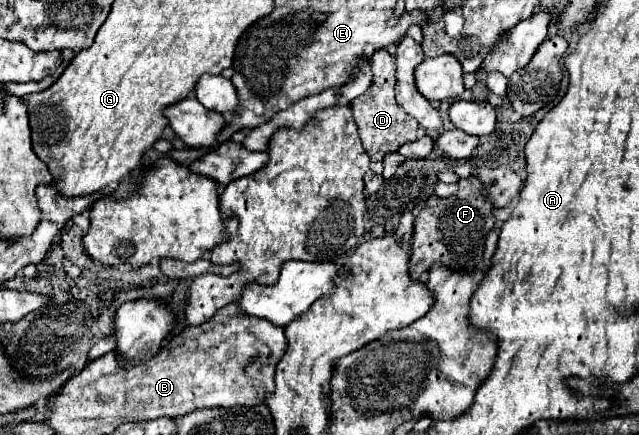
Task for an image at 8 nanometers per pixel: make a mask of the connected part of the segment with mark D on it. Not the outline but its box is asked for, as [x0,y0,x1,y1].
[351,49,419,173]

